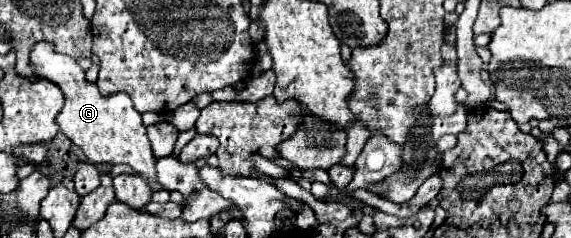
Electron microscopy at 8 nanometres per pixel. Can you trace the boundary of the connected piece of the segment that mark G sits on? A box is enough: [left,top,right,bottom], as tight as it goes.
[29,42,155,180]

